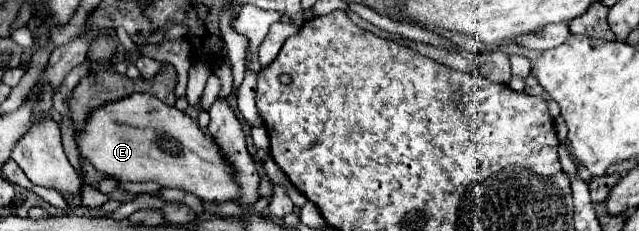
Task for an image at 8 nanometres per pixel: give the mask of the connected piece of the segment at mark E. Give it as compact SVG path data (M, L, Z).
M137 92L127 98L95 108L87 118L85 128L77 134L75 140L77 140L79 154L83 160L87 160L97 172L107 174L109 178L115 178L121 184L157 182L163 188L179 188L183 192L195 194L201 200L217 202L217 204L239 200L241 186L235 180L235 168L225 158L223 150L219 150L215 138L211 134L205 134L191 116L177 110L175 106L163 104L155 96Z

